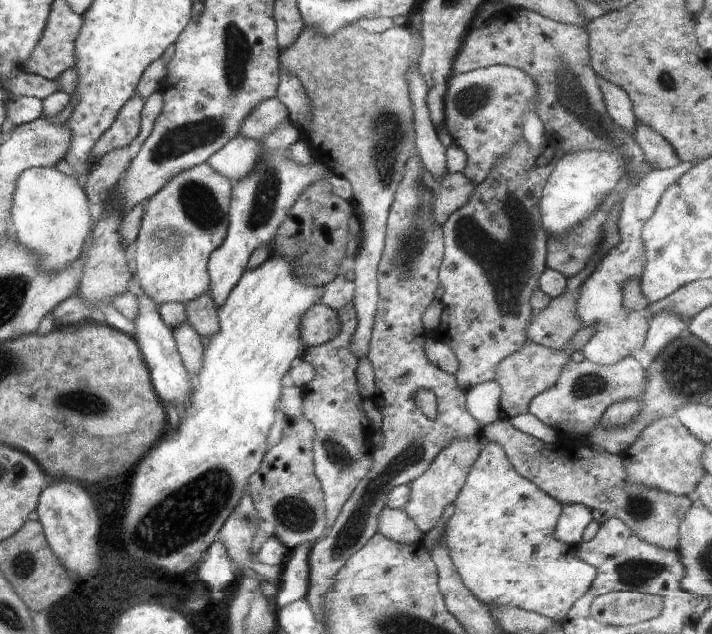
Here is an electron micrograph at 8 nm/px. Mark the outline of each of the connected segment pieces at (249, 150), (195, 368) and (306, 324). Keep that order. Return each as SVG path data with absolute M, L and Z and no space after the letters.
M238 134L218 152L214 152L207 160L208 164L212 165L212 170L226 176L232 184L238 182L254 170L254 164L262 162L260 158L264 154L264 146L260 146L260 143Z
M190 323L182 324L180 328L171 330L180 354L181 363L186 368L186 372L194 377L204 366L204 347L201 337L192 328Z
M314 304L304 312L300 320L300 338L306 346L323 345L338 336L340 320L336 311L330 306Z

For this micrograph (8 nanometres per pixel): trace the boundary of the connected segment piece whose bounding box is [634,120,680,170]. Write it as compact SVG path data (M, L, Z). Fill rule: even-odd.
M636 120L634 138L644 152L644 160L654 170L669 169L680 163L680 158L676 156L676 152L670 143L664 140L664 137L660 136L658 132L654 132L648 124Z

